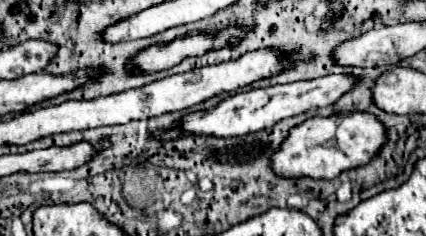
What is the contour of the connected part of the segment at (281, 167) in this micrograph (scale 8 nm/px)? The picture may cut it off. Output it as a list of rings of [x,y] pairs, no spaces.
[[[350,112],[334,114],[328,118],[314,116],[288,130],[284,144],[272,152],[272,172],[282,178],[308,176],[314,180],[332,180],[344,170],[368,164],[384,146],[384,142],[384,126],[372,114]]]

